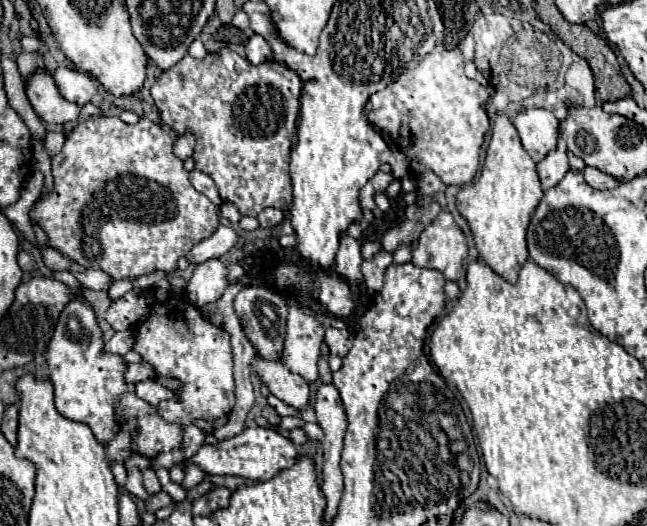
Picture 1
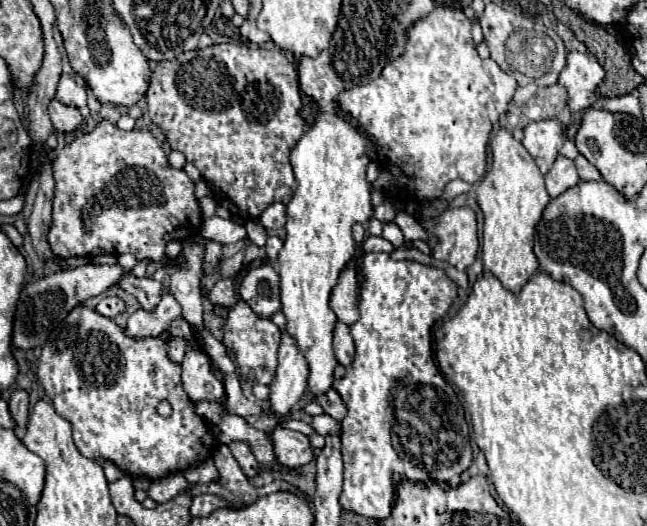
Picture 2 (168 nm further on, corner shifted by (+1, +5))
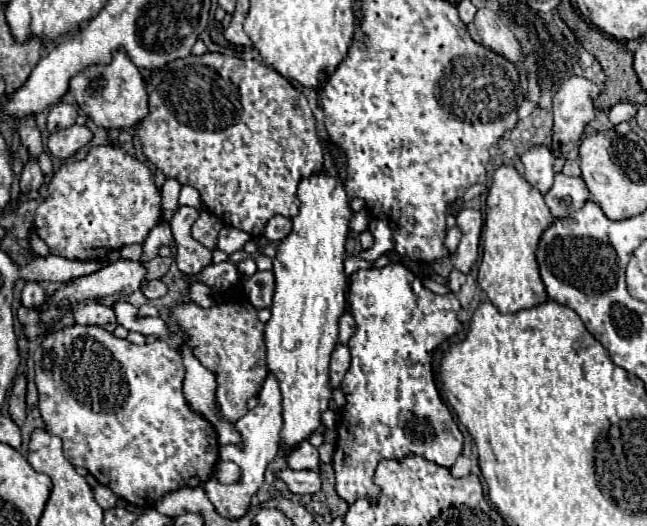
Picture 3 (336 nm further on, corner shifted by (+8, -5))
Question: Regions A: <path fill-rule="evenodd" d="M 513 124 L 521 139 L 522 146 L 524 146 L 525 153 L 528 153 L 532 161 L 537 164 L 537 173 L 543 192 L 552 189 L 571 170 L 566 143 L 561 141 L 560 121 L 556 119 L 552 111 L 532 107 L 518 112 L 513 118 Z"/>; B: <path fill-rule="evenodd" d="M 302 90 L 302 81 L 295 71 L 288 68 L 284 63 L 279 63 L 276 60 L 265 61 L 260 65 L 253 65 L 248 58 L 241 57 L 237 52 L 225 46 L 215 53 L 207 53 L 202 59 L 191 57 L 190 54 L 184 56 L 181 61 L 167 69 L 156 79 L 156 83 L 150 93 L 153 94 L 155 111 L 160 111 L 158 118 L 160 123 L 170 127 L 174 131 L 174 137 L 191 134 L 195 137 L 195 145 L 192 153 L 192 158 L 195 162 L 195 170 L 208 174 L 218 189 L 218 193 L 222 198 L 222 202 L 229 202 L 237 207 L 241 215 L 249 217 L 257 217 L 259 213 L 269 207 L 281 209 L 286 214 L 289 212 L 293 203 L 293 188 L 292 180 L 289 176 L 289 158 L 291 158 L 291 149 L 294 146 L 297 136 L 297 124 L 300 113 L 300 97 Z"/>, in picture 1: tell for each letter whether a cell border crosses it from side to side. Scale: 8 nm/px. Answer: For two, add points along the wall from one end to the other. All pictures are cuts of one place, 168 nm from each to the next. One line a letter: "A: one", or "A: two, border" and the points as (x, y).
A: two, border (560, 139), (555, 148), (537, 164)
B: one

